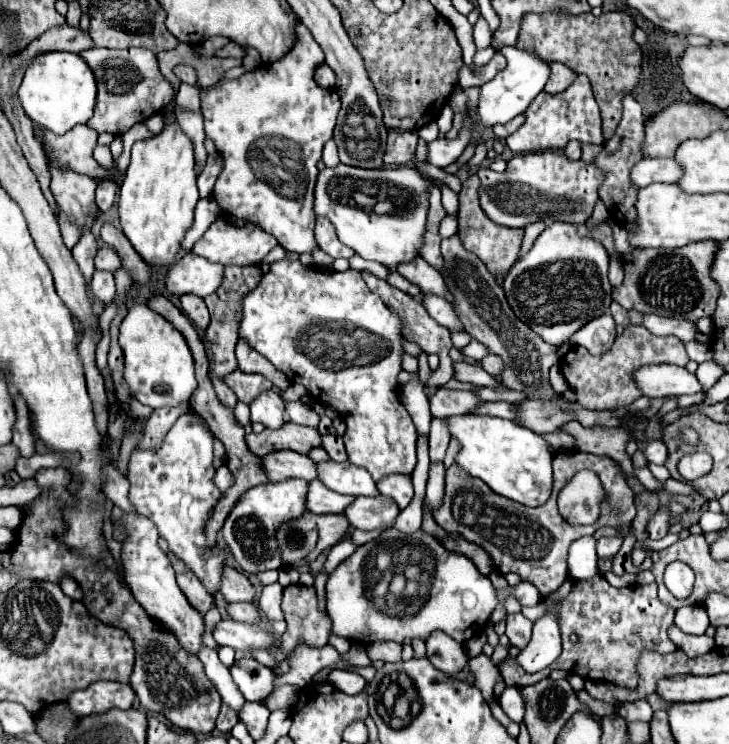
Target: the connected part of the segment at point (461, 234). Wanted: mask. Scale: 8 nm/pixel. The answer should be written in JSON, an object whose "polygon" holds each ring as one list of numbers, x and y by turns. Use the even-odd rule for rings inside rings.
{"polygon":[[471,175,463,183,463,189,459,193,459,213,457,213,459,229,457,229,457,237,461,239,463,247,469,253,475,253,485,263,485,267,494,277,498,275,505,276,517,260,525,231,523,229,501,227,501,225,495,225,495,223,487,221,485,213,479,209,479,203,477,203,477,187,479,187,477,175]]}

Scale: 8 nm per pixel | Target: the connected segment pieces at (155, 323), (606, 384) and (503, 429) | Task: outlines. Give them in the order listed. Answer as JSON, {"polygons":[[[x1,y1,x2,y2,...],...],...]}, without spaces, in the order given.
{"polygons":[[[135,303,121,323,119,345,125,357,123,379,131,395,153,409,157,407,177,407,181,401,189,399,195,391,193,357,183,341,183,335,173,329,173,325,159,313,151,311,147,305]],[[631,325,621,337,615,339,613,347,601,355,591,355,585,347,573,347,561,359,561,373,569,387,575,391,577,403,581,403,585,409,613,409,615,405,629,405,629,401,639,397,639,389,627,381,627,373,649,363,687,365,689,359,683,343,677,337,651,337,647,329]],[[491,415,449,417,447,427,451,437,461,445,455,457,455,465,461,471,479,477,497,495,503,495,525,507,539,507,549,499,553,449,541,439,541,435]]]}

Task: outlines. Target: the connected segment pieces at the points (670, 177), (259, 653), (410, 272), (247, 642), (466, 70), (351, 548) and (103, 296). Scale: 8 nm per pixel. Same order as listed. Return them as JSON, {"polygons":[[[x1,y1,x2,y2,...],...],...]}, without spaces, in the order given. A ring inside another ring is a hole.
{"polygons":[[[641,159,631,169,631,183,647,187,651,183,675,183,681,177,673,159]],[[253,650,252,655,259,663,269,667,277,676,281,676,282,673,279,669,279,663,272,655,266,650]],[[415,257,409,263,397,265,397,273,407,277,409,281,417,283,425,293,435,293,435,295,441,295,447,301,451,301,451,295,447,293,441,273,435,267,431,267,427,261,423,261,423,257]],[[221,619,213,629,213,637,219,645,231,645,233,649,241,649,245,653,251,647,267,649,275,641,275,637,261,625,239,623,233,619]],[[495,53,495,57,487,65,483,65,483,67,463,65,458,73,458,83,462,89,481,86,487,83,487,81,491,81,505,67,507,67,507,59,501,53]],[[345,537,343,541,339,541,339,543,329,551,329,557,327,557,327,563,325,563,323,571,325,571,325,573,331,573,345,557,353,555,353,553,357,551,357,547,359,547,359,545,355,545,351,537]],[[95,271,93,273,93,279,89,283,89,291,91,295,101,303,101,305,109,305,113,299,115,299,115,279,113,279,113,273,107,273,107,271]]]}

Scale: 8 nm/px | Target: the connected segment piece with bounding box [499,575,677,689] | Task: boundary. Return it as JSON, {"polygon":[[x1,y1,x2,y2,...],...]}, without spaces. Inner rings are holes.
{"polygon":[[595,575,595,581,591,581,591,585,579,585,575,583,571,593,565,597,563,605,559,607,559,625,561,625,561,637,563,637,563,651,559,655,559,659,555,663,551,663,547,669,539,671,539,673,527,673,523,669,519,669,519,665,515,665,513,657,507,657,499,663,499,671,505,679,507,685,513,687,525,687,525,685,533,685,535,681,541,681,545,677,549,677,549,673,553,669,560,669,569,673,577,673,581,677,587,679,603,679,609,681,613,685,623,685,629,689,635,689,639,683,639,673,637,673,637,661,641,657,643,651,655,651,659,655,667,655,671,651,675,651,675,643,667,637,667,627,673,623,673,615,675,609,663,605,661,601,657,601,657,583,651,585,629,585,629,587,611,587,605,577],[575,633,579,637,577,643,569,641,569,635]]}

